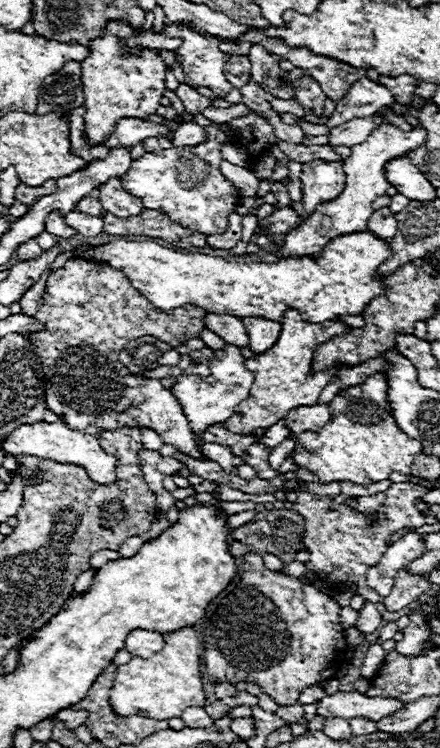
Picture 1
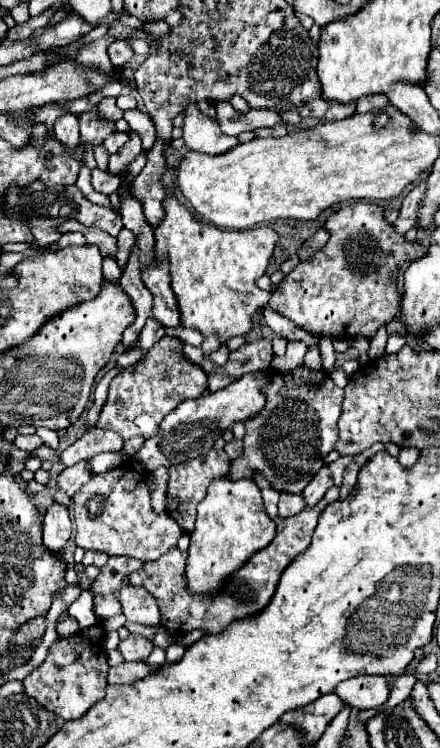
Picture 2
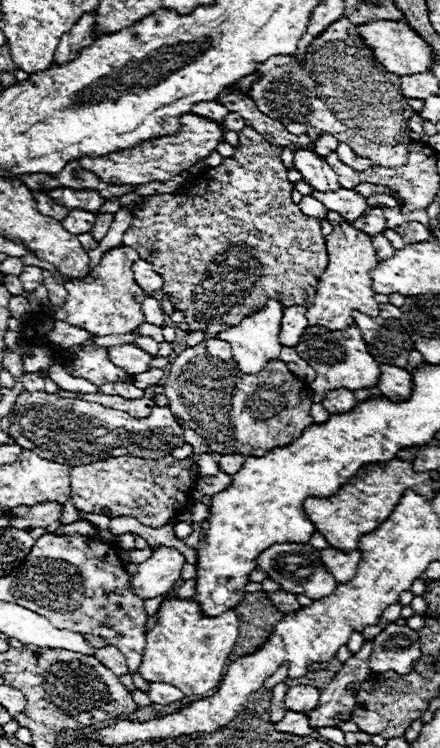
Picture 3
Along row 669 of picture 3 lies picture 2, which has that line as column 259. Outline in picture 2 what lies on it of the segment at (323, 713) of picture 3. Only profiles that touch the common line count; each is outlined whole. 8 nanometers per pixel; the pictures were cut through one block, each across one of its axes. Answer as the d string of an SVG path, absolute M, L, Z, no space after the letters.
M256 340L232 352L224 370L230 376L240 378L242 374L248 374L248 372L268 370L270 360L272 360L272 344L268 340Z

